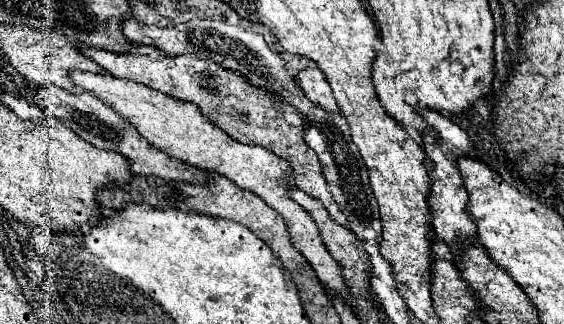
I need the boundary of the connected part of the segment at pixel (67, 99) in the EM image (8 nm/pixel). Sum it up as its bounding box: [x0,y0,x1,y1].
[34,86,206,184]

